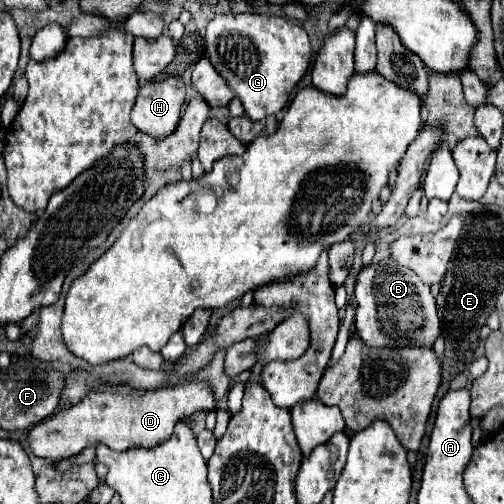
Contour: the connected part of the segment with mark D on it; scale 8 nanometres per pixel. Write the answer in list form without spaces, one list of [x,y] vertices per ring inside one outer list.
[[[180,382],[174,386],[160,386],[156,390],[146,390],[138,396],[120,394],[112,390],[90,392],[90,396],[82,398],[72,408],[60,410],[52,414],[48,420],[32,426],[28,440],[30,450],[38,458],[46,458],[52,462],[68,460],[80,454],[86,446],[106,444],[112,450],[130,450],[130,448],[156,448],[172,436],[174,424],[184,422],[196,412],[214,412],[216,400],[212,396],[212,388],[206,382]]]

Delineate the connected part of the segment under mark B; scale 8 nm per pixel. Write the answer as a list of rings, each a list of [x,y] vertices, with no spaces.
[[[394,260],[364,266],[356,280],[356,334],[366,346],[432,346],[440,334],[436,300],[418,274]]]

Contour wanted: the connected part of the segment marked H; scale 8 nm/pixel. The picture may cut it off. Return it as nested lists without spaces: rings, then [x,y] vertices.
[[[176,76],[144,84],[130,114],[132,124],[138,128],[138,132],[158,140],[162,136],[170,136],[170,132],[174,132],[178,126],[184,96],[184,82]]]

